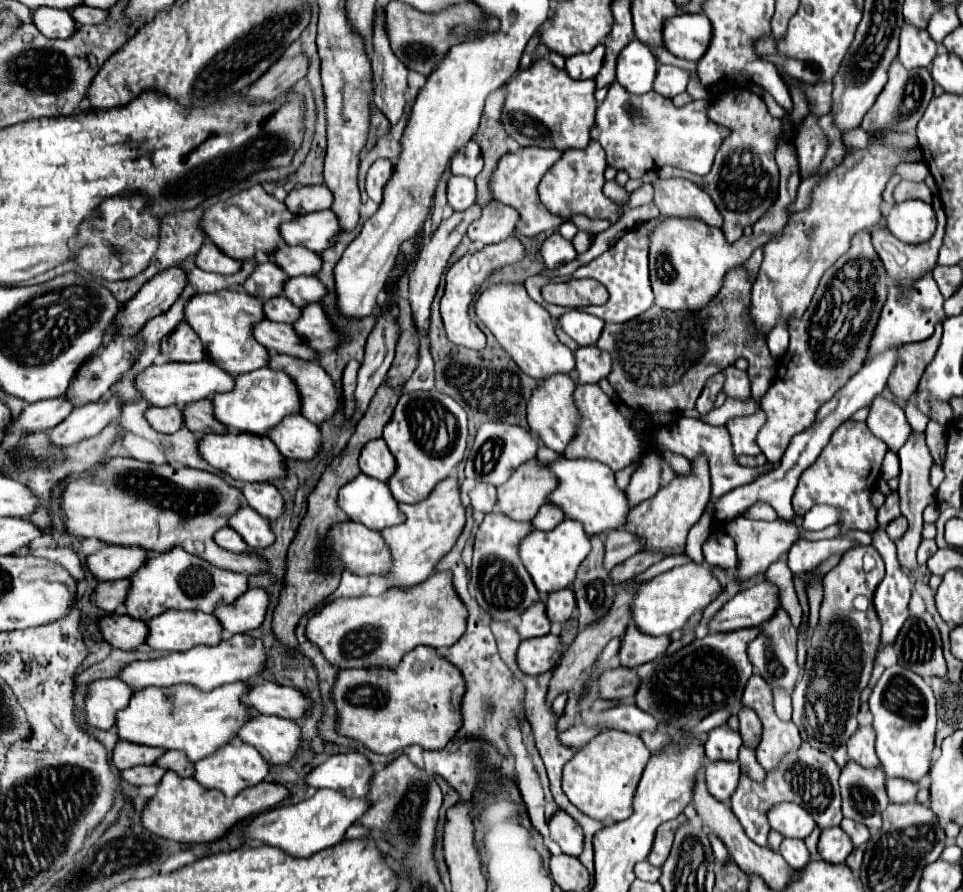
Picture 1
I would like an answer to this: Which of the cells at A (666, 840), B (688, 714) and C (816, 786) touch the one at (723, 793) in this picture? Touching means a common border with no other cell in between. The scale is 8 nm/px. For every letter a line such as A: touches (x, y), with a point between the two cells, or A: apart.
A: apart
B: apart
C: touches (736, 787)

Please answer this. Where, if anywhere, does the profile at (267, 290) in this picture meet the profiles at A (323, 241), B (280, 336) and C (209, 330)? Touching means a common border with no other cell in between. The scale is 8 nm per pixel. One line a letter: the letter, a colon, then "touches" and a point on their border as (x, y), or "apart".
A: apart
B: apart
C: touches (251, 294)

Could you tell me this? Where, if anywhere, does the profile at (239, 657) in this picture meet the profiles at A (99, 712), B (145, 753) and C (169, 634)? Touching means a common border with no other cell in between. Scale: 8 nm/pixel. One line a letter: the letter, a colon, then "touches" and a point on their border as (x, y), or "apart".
A: touches (125, 683)
B: apart
C: touches (194, 646)

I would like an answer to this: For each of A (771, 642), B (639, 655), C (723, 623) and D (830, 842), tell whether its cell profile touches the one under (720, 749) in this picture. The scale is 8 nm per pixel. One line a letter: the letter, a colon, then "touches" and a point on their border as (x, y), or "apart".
A: apart
B: apart
C: apart
D: apart

